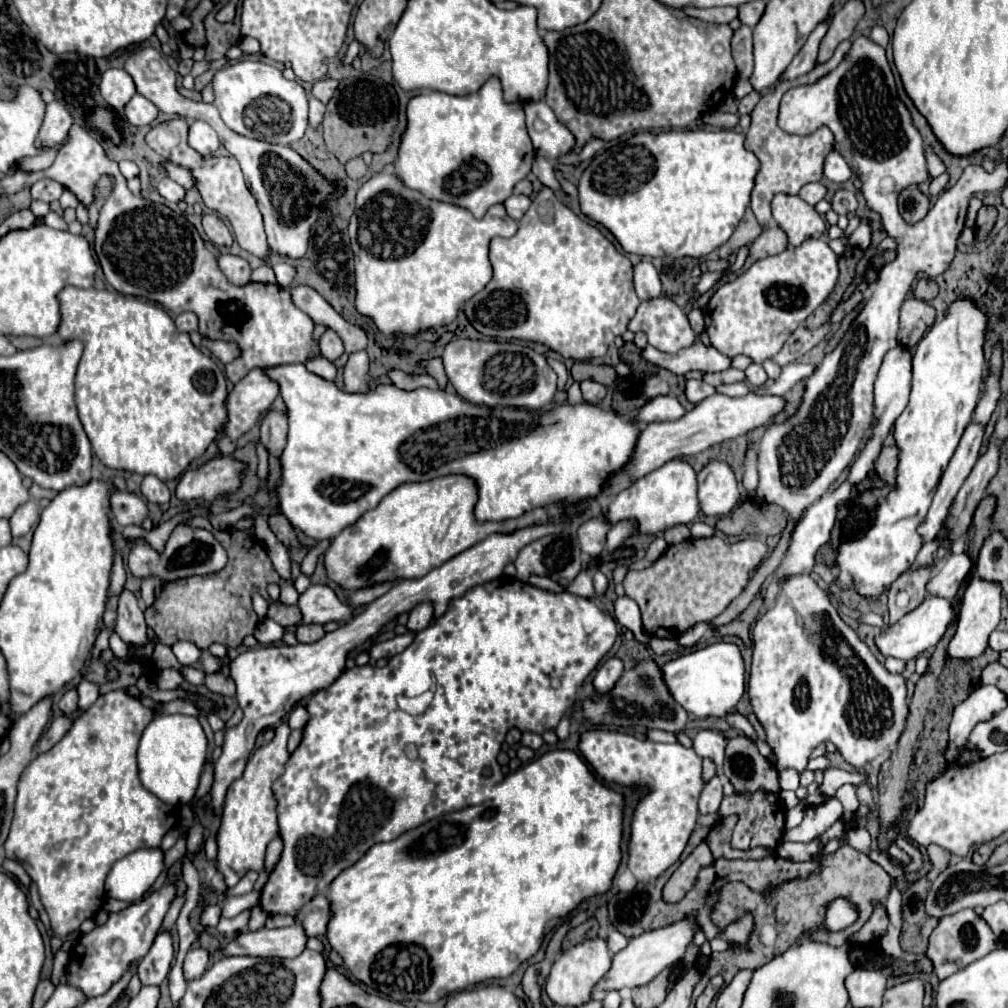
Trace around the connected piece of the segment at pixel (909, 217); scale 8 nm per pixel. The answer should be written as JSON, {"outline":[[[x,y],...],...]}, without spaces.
{"outline":[[[909,186],[899,194],[899,212],[907,222],[919,222],[929,212],[929,198],[917,186]]]}

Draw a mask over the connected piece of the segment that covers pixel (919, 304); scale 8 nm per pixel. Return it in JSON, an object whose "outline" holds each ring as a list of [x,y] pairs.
{"outline":[[[909,298],[901,306],[901,326],[897,334],[897,342],[905,348],[913,348],[923,334],[935,322],[935,308],[929,302]]]}

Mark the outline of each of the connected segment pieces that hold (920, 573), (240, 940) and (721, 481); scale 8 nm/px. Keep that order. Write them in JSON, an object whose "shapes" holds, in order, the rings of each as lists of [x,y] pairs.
{"shapes":[[[[915,570],[903,572],[891,586],[889,586],[889,624],[917,608],[925,600],[925,584],[931,576],[931,570]]],[[[301,924],[287,928],[261,928],[257,932],[241,932],[221,952],[225,956],[263,956],[263,958],[295,958],[307,948],[307,934]]],[[[711,460],[699,474],[699,506],[705,516],[727,516],[739,500],[739,488],[729,464]]]]}

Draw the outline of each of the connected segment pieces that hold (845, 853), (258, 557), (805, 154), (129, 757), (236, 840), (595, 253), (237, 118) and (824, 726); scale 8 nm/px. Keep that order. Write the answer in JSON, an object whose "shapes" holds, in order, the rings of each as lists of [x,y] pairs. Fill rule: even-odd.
{"shapes":[[[[843,846],[839,852],[835,852],[827,858],[821,858],[821,866],[823,866],[821,874],[815,874],[807,880],[791,880],[791,882],[785,882],[783,886],[771,890],[771,900],[769,902],[765,902],[763,894],[749,890],[743,882],[731,882],[723,888],[721,902],[713,910],[713,922],[719,928],[725,928],[727,924],[737,920],[743,912],[751,910],[753,916],[755,916],[755,930],[751,934],[751,940],[749,940],[747,948],[731,946],[725,952],[713,952],[711,954],[709,964],[703,972],[703,982],[697,986],[697,990],[693,994],[693,1000],[697,1000],[697,996],[699,996],[701,988],[705,986],[705,982],[709,978],[713,978],[715,974],[721,974],[725,978],[725,986],[727,986],[739,970],[743,970],[743,968],[755,970],[755,968],[767,964],[769,960],[773,960],[775,956],[779,956],[787,948],[791,948],[791,944],[799,942],[805,934],[809,934],[811,940],[815,940],[815,942],[827,942],[829,946],[843,946],[847,942],[847,938],[853,932],[857,932],[867,922],[867,918],[871,916],[871,912],[873,912],[871,902],[887,898],[887,894],[891,890],[889,874],[879,864],[871,862],[865,854],[861,854],[861,852],[857,852],[849,846]],[[837,898],[849,900],[857,908],[859,916],[849,928],[845,928],[841,932],[831,932],[823,926],[825,910]]],[[[255,526],[251,532],[233,528],[213,530],[213,534],[229,552],[225,570],[213,576],[191,576],[187,580],[167,584],[163,592],[157,592],[155,604],[145,610],[147,624],[167,646],[173,646],[177,640],[193,640],[193,644],[197,644],[201,650],[209,648],[213,642],[219,642],[227,648],[241,646],[243,638],[253,634],[259,622],[259,616],[251,606],[251,592],[257,590],[261,596],[267,596],[267,586],[279,582],[267,552],[255,538]]],[[[849,40],[841,42],[837,46],[835,54],[831,56],[831,60],[827,60],[827,64],[815,66],[809,74],[803,74],[797,80],[777,84],[773,88],[773,92],[767,92],[765,96],[761,96],[759,104],[751,112],[751,128],[747,132],[745,144],[747,144],[747,148],[751,152],[755,152],[755,156],[761,162],[761,170],[759,170],[759,174],[755,178],[755,188],[753,188],[753,194],[751,194],[751,208],[753,208],[757,220],[759,220],[759,224],[763,228],[773,222],[773,216],[771,216],[771,200],[773,200],[773,196],[779,194],[779,192],[797,194],[801,190],[801,186],[805,186],[809,182],[819,182],[823,178],[823,162],[825,162],[827,154],[833,150],[833,146],[835,146],[835,136],[833,136],[833,132],[827,126],[821,126],[813,134],[807,134],[807,136],[787,134],[785,130],[781,130],[779,124],[777,124],[779,102],[781,102],[781,98],[783,98],[783,94],[787,90],[797,88],[797,86],[805,86],[805,84],[815,84],[817,80],[821,80],[823,76],[833,72],[839,66],[839,62],[843,60],[843,56],[849,50],[849,46],[851,46]]],[[[125,690],[101,694],[71,726],[67,736],[49,752],[37,754],[19,778],[15,818],[5,842],[6,857],[19,860],[31,880],[37,884],[41,902],[49,914],[57,936],[77,930],[83,920],[93,918],[105,902],[105,878],[111,866],[123,858],[123,852],[155,848],[163,836],[177,824],[177,810],[161,802],[141,786],[137,774],[137,746],[153,710]]],[[[281,724],[275,730],[275,738],[253,752],[253,756],[245,766],[243,776],[235,780],[227,790],[221,826],[217,832],[217,846],[219,846],[217,870],[223,874],[227,888],[233,888],[249,870],[263,870],[267,844],[279,834],[277,802],[273,798],[271,786],[283,774],[285,762],[289,760],[287,752],[289,732],[291,732],[289,726]]],[[[543,188],[531,202],[519,230],[511,238],[493,238],[489,246],[489,260],[493,266],[491,282],[477,292],[467,304],[467,320],[485,336],[495,340],[527,340],[549,346],[563,358],[591,360],[607,354],[609,344],[627,330],[627,322],[635,316],[639,298],[633,290],[629,258],[591,224],[573,214],[561,204],[553,190]]],[[[243,60],[217,70],[213,78],[213,92],[213,104],[219,110],[223,122],[241,136],[271,144],[289,144],[297,142],[309,126],[309,96],[305,88],[295,80],[287,80],[281,70],[265,62]]],[[[793,574],[781,580],[781,592],[771,608],[757,620],[753,630],[753,664],[747,692],[757,720],[767,732],[767,742],[775,754],[777,770],[793,768],[799,774],[807,770],[809,754],[815,746],[831,740],[847,762],[863,768],[879,754],[899,740],[907,718],[907,688],[899,674],[891,674],[869,652],[867,644],[859,640],[831,606],[827,594],[807,574]]]]}

